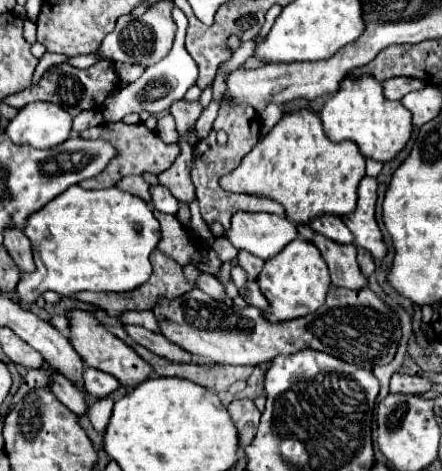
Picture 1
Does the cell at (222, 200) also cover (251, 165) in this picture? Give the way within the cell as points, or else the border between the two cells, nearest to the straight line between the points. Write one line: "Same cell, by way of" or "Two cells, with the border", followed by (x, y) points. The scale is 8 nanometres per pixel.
Two cells, with the border (260, 140), (253, 147), (253, 150), (241, 161), (241, 164), (232, 173), (226, 174), (220, 180), (221, 187), (227, 191), (246, 193), (260, 198)

